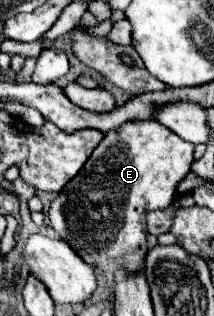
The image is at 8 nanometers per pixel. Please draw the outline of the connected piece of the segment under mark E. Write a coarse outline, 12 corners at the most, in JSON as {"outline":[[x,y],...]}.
{"outline":[[158,124],[104,136],[48,212],[98,288],[144,268],[194,146]]}

